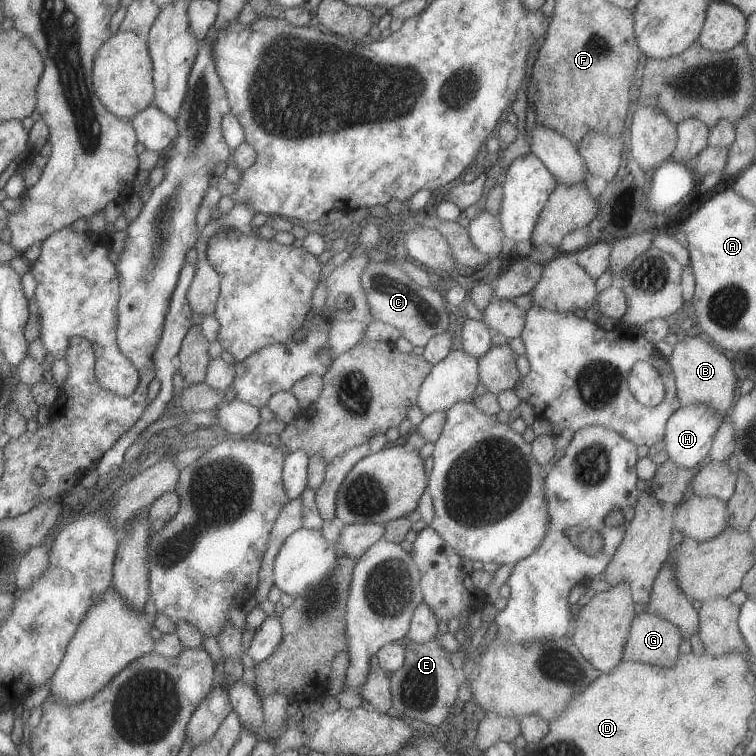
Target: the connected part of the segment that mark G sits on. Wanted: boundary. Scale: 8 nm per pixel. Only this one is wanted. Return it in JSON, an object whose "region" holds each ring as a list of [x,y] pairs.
{"region":[[[638,613],[632,620],[622,660],[672,668],[681,653],[683,639],[672,622],[656,613]]]}

